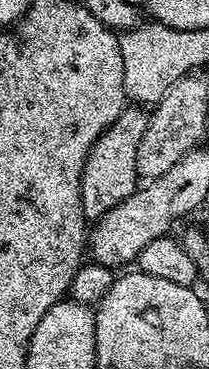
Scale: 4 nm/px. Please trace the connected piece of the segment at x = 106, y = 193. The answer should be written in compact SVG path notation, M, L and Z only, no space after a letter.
M140 105L125 106L124 112L100 136L88 154L88 160L82 173L82 209L85 220L101 219L107 211L114 209L126 197L130 197L138 189L136 158L138 157L138 141L142 141L142 133L146 133L149 112Z

